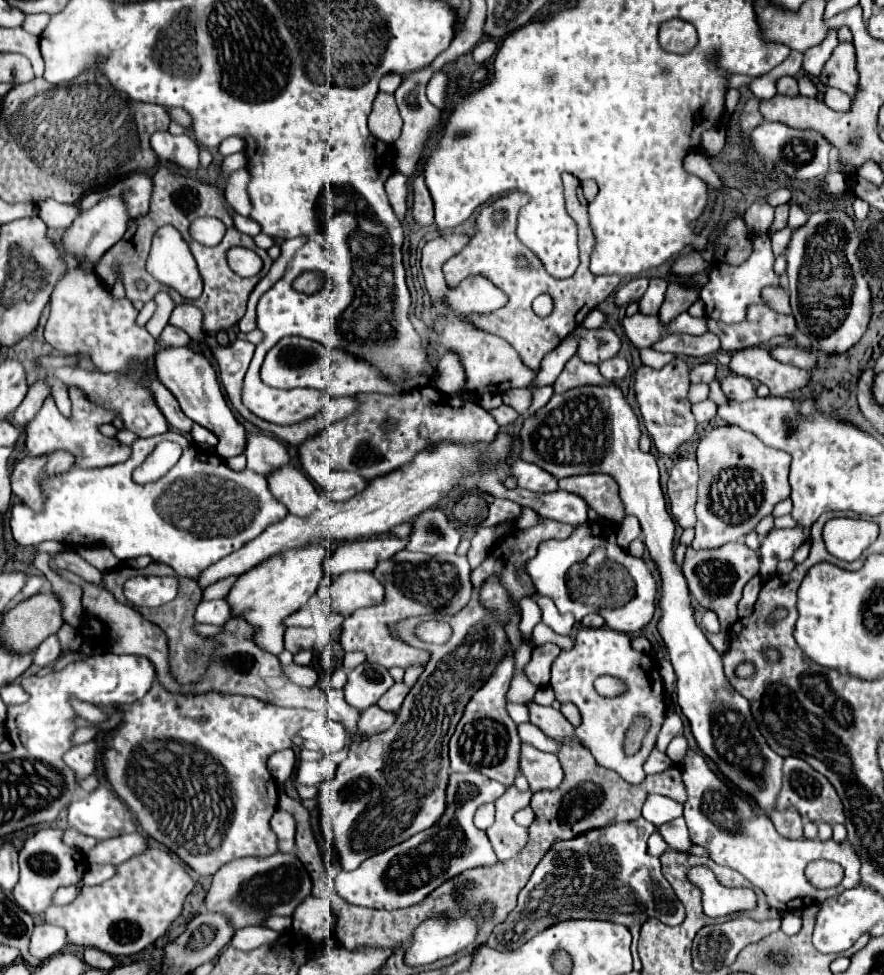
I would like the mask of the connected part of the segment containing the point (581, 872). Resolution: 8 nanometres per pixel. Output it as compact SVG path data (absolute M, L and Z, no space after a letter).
M639 817L627 823L613 823L601 829L591 829L581 837L557 841L539 861L537 871L533 871L529 883L519 893L519 903L515 911L493 929L485 945L497 951L511 951L521 947L529 937L533 937L537 931L545 929L551 923L563 919L605 919L627 925L633 935L633 947L637 947L641 925L649 917L661 917L661 913L669 913L669 909L675 909L675 905L679 905L679 899L675 899L673 889L661 875L659 857L651 857L647 853L647 839L649 839L649 821Z

